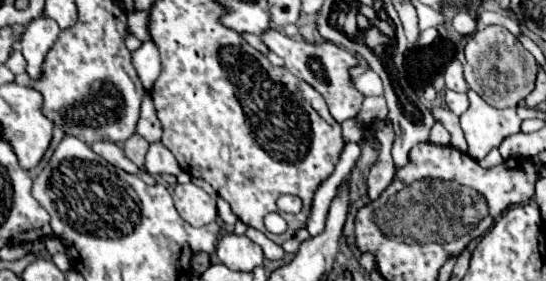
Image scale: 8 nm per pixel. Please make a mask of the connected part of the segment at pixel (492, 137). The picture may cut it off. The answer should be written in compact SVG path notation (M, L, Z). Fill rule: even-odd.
M473 89L467 91L469 109L461 115L461 129L467 139L467 153L473 159L483 159L491 149L499 147L503 139L519 131L525 113L519 107L495 109L485 103Z

